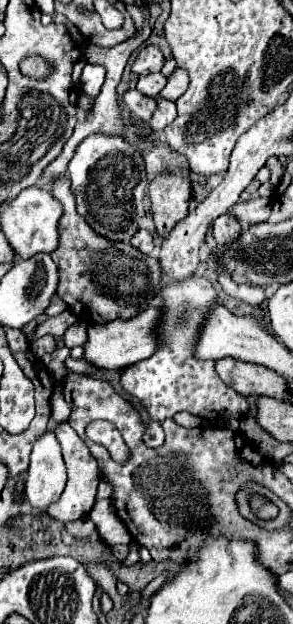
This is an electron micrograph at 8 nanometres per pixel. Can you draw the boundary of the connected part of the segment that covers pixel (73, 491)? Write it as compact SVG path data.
M68 422L58 424L54 433L61 445L67 471L67 482L65 484L66 488L64 488L64 492L62 492L62 496L60 496L60 500L58 500L56 504L52 504L46 512L48 512L52 518L56 518L56 520L62 520L62 522L74 522L74 520L78 520L78 518L88 516L88 512L90 512L92 506L94 506L96 486L98 486L98 482L100 482L98 466L96 466L94 456L88 452L84 440L70 428Z

